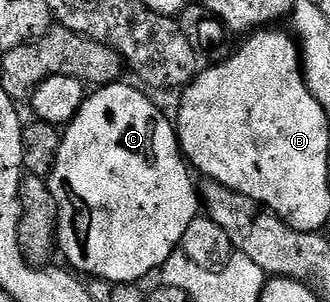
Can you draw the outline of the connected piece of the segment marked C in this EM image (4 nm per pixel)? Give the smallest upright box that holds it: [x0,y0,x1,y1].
[46,81,198,283]

